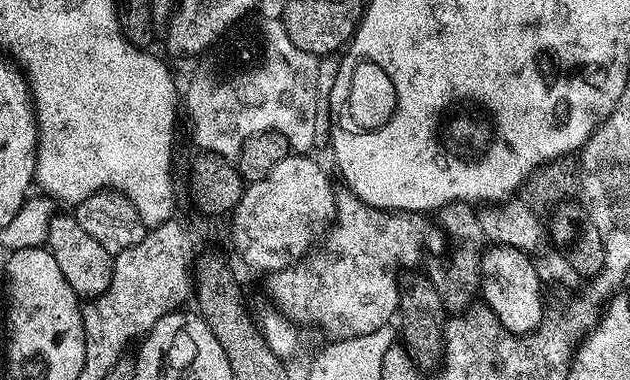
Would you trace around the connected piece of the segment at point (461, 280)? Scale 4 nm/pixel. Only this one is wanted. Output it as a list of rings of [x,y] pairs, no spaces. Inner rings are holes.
[[[449,203],[441,208],[441,215],[442,227],[454,248],[450,251],[450,264],[436,268],[428,279],[440,295],[447,312],[465,313],[475,306],[482,289],[482,255],[488,250],[488,240],[481,228],[479,212],[471,204]]]

